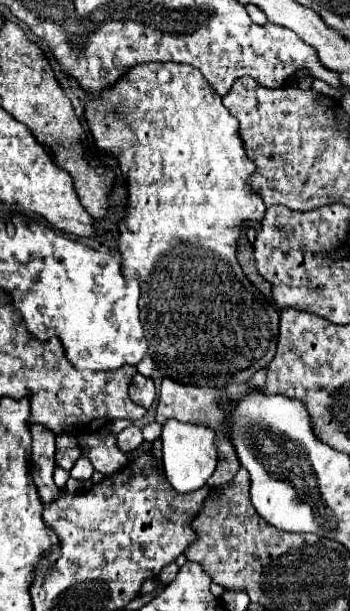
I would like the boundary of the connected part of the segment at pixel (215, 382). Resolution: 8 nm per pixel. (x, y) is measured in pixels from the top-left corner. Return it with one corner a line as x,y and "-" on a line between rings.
149,62
129,68
117,84
109,86
107,90
101,90
99,94
87,96
85,102
85,118
87,124
95,136
95,142
101,150
109,150
119,158
121,172
127,180
129,200
125,210
125,220
119,224
121,236
119,236
119,250
123,256
123,276
127,280
137,280
141,284
141,322
145,328
145,338
149,342
149,354
159,366
161,374
177,380
181,384
193,384
193,386
215,386
225,388
227,384
243,384
247,382
257,370
267,368
275,354
277,336
279,336
279,308
271,304
269,298
265,298
243,274
239,262
237,262
237,238
241,232
243,220
263,220
265,206
261,202
261,196
257,196
247,186
247,178
253,174
255,164
247,158
241,136
239,136
239,122
229,114
229,110
223,106
221,96
211,88
211,84
203,78
203,74
189,66
189,64
173,64
173,62

